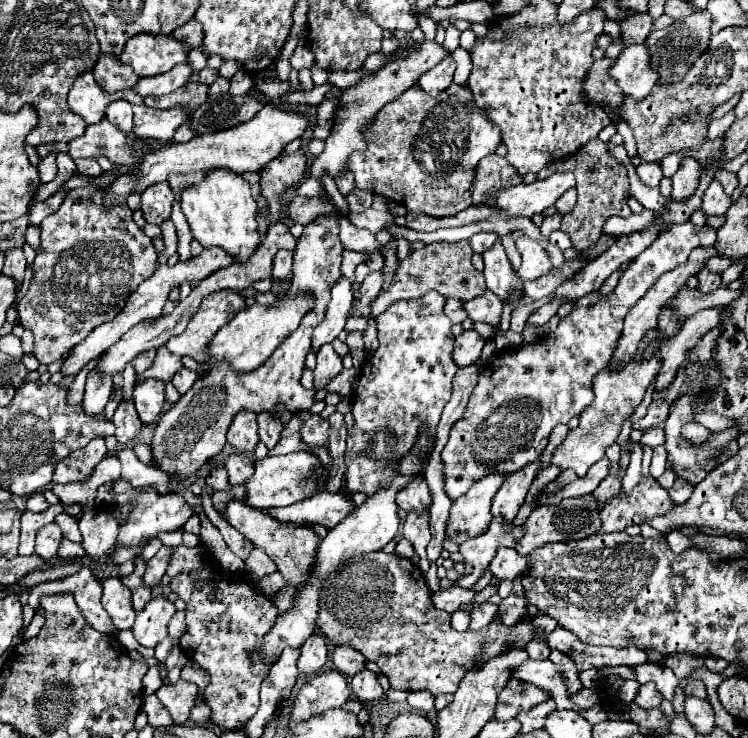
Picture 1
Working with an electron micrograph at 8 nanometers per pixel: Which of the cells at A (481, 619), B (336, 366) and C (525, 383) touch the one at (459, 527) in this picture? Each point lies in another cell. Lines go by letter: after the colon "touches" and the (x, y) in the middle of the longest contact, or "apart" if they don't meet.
A: apart
B: apart
C: touches (477, 481)

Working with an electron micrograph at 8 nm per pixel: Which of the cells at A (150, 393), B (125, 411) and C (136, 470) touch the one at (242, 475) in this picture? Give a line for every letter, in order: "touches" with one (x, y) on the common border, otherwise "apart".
A: apart
B: apart
C: apart

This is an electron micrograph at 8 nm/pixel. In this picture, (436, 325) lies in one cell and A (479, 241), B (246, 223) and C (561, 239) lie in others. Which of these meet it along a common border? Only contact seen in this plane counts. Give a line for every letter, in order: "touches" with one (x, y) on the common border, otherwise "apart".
A: apart
B: apart
C: apart

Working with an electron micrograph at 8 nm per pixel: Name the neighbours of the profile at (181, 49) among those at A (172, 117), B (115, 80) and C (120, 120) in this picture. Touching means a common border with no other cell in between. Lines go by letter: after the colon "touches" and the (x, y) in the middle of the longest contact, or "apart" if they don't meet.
A: apart
B: touches (130, 67)
C: apart

